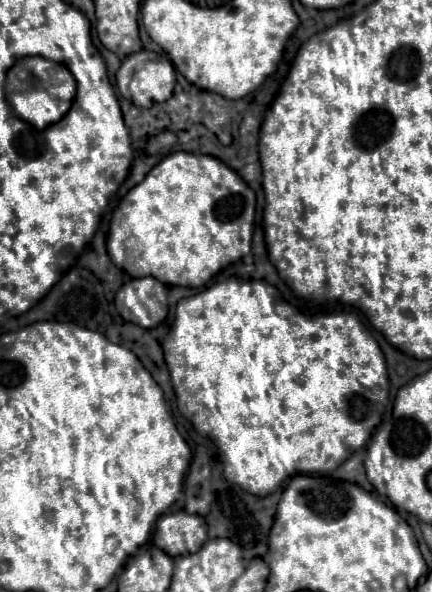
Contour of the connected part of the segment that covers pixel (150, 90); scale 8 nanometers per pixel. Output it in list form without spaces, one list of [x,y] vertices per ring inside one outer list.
[[[135,52],[127,56],[117,70],[117,88],[121,96],[131,100],[137,108],[151,108],[171,98],[175,68],[169,58],[157,52]]]

